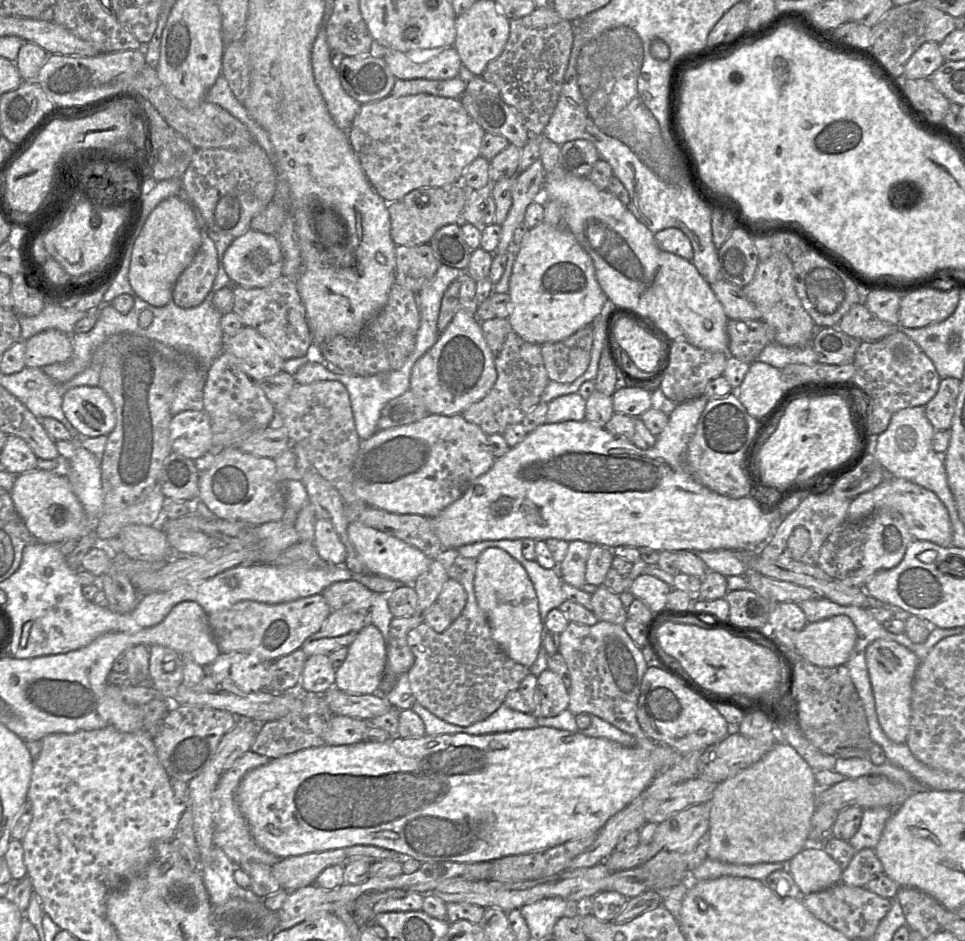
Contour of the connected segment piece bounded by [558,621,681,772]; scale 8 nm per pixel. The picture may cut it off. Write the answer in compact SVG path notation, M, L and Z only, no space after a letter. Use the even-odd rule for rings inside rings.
M598 621L591 626L569 622L560 633L558 652L563 656L570 673L568 709L572 714L595 715L630 734L636 739L636 744L651 751L651 757L660 772L679 762L681 754L651 740L637 720L641 681L648 666L641 648L630 638L624 626L607 621Z

